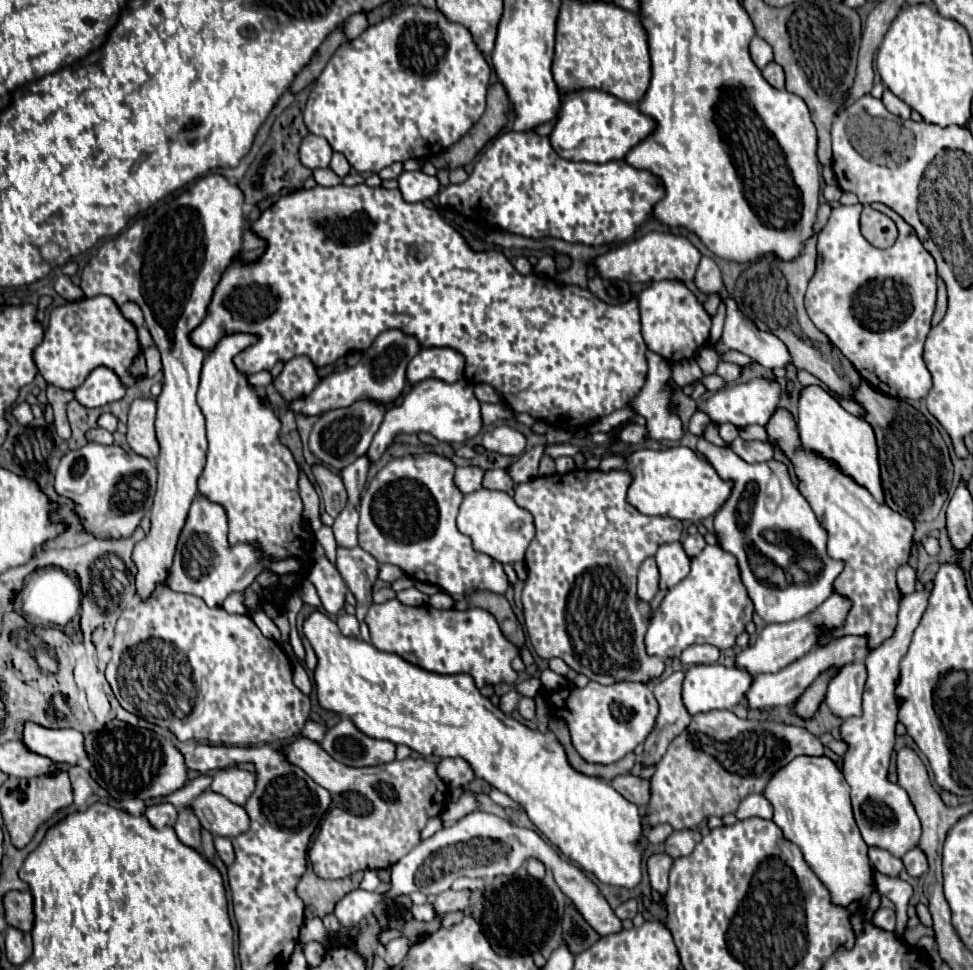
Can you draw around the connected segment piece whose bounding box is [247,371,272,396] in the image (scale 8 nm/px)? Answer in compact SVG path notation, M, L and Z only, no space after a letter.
M261 371L256 374L248 375L248 383L254 385L258 389L260 395L265 396L265 388L267 385L272 383L272 376L269 371Z

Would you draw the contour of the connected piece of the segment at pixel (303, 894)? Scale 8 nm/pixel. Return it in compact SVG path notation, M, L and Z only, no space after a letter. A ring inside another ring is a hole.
M308 865L306 873L302 875L296 893L298 897L304 901L306 905L306 919L312 917L324 917L328 913L334 911L334 905L352 889L358 889L358 883L362 881L362 873L354 873L352 877L344 877L344 879L334 879L334 881L326 881L316 877L316 873L312 871L312 867Z

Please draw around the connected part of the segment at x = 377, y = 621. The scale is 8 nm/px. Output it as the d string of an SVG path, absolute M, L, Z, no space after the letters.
M398 599L382 605L372 605L366 623L370 627L370 643L380 651L396 653L408 663L440 675L468 673L476 681L476 687L508 683L514 685L518 673L512 669L512 659L520 655L520 649L512 645L500 631L496 619L484 609L466 611L440 611L432 605L406 607Z

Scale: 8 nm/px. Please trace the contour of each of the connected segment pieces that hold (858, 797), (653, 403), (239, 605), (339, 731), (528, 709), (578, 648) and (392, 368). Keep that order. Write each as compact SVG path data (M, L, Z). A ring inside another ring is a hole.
M928 583L924 591L916 591L902 597L900 611L898 611L898 627L894 631L894 637L884 641L882 647L878 647L866 657L868 679L864 685L862 715L846 719L840 727L842 739L850 745L844 757L842 773L852 789L852 809L854 809L854 819L858 823L858 829L864 841L874 841L876 847L890 851L894 857L896 855L902 857L902 853L916 847L920 839L918 815L908 799L908 793L898 783L888 781L888 765L890 765L890 753L894 747L894 735L896 735L894 729L898 721L894 687L900 673L900 661L908 651L912 633L916 625L920 623L922 613L928 607L930 589L932 589L932 583Z
M648 351L648 379L632 401L632 407L646 419L646 429L652 439L680 441L684 435L680 417L668 413L668 404L672 398L670 387L670 365L656 353Z
M236 591L236 593L230 593L230 595L226 597L226 601L222 603L222 607L224 607L228 613L246 613L244 591Z
M342 719L334 727L330 727L324 735L322 747L332 759L350 767L390 763L396 751L394 743L364 735L350 719Z
M522 697L520 703L518 703L518 711L524 719L534 719L534 713L536 713L536 705L534 705L534 699L528 699L528 697Z
M576 469L564 475L554 473L550 477L534 477L514 489L516 505L526 509L534 517L536 525L536 535L524 557L528 577L522 589L524 623L530 643L538 657L560 657L576 673L582 673L600 685L620 681L650 685L666 669L666 663L660 657L652 657L644 649L644 633L648 631L652 607L636 595L636 573L642 561L654 555L660 545L680 539L682 523L678 519L648 517L636 511L626 501L628 485L630 475L626 471L604 473L600 469Z
M388 329L372 343L370 349L366 349L362 353L362 359L356 367L348 367L346 371L332 373L332 375L324 377L308 397L304 397L300 401L292 401L290 409L294 413L320 415L330 409L348 407L358 399L376 399L376 401L382 401L388 405L402 393L402 389L406 385L408 361L412 361L412 357L418 351L420 351L420 343L416 341L416 337L406 335L400 329Z

